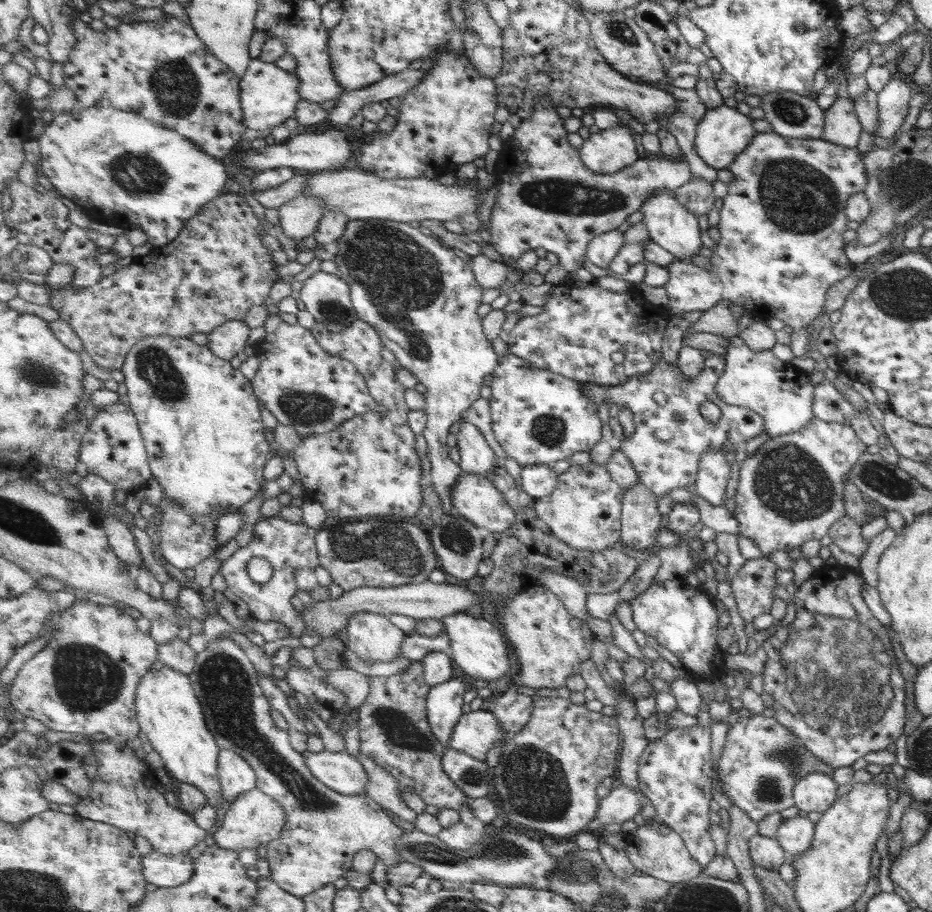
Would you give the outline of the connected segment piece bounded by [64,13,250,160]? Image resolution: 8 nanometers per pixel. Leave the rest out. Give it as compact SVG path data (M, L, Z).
M175 14L150 22L122 23L105 31L94 30L90 23L78 17L74 30L80 42L65 65L65 83L78 96L81 109L113 107L152 118L152 121L192 138L192 142L207 150L208 154L224 160L226 154L242 140L246 130L243 108L243 80L232 68L216 57L204 39L200 38L192 21L186 22Z

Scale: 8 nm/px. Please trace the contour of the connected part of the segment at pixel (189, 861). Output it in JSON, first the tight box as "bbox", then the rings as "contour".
{"bbox":[143,850,195,887],"contour":[[[154,850],[143,856],[144,874],[150,884],[159,887],[180,886],[195,877],[195,858],[188,853],[164,854]]]}

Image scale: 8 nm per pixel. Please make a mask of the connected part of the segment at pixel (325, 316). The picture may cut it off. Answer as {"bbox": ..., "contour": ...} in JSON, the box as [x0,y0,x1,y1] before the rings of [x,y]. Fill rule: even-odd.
{"bbox":[300,271,361,332],"contour":[[[318,271],[305,281],[300,301],[320,324],[344,332],[361,319],[352,298],[352,287],[339,274]]]}

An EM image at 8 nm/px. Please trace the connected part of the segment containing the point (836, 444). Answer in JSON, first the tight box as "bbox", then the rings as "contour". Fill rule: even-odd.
{"bbox":[732,417,866,554],"contour":[[[812,417],[800,430],[768,439],[753,455],[748,455],[739,469],[738,486],[732,498],[732,513],[739,523],[739,533],[754,542],[762,554],[800,549],[810,540],[820,541],[830,526],[845,514],[845,482],[850,481],[851,468],[866,453],[864,444],[846,423],[824,422]]]}

